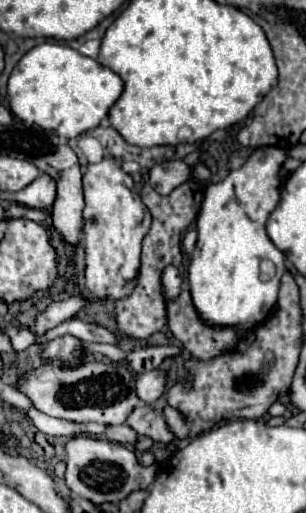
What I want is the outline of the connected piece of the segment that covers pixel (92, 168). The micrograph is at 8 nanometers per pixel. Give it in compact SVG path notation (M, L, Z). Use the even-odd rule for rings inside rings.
M112 158L90 164L84 174L84 244L86 244L86 280L84 294L76 294L62 302L52 302L38 318L36 332L42 334L60 322L72 318L90 300L120 300L126 298L124 286L138 276L142 238L150 228L150 212L134 190L132 178L120 170Z

